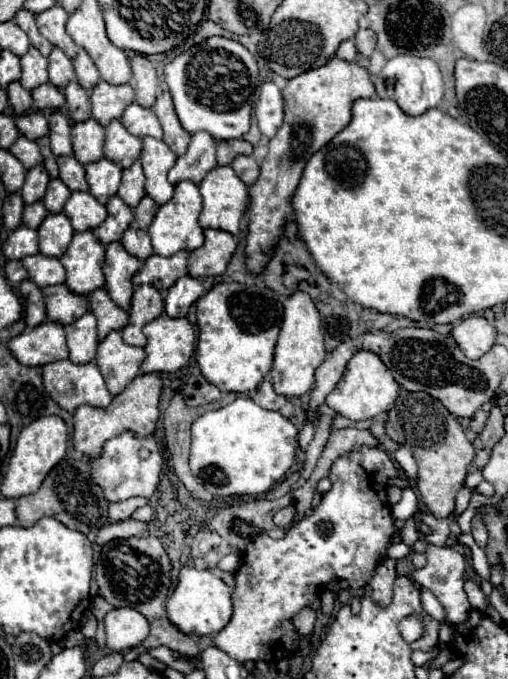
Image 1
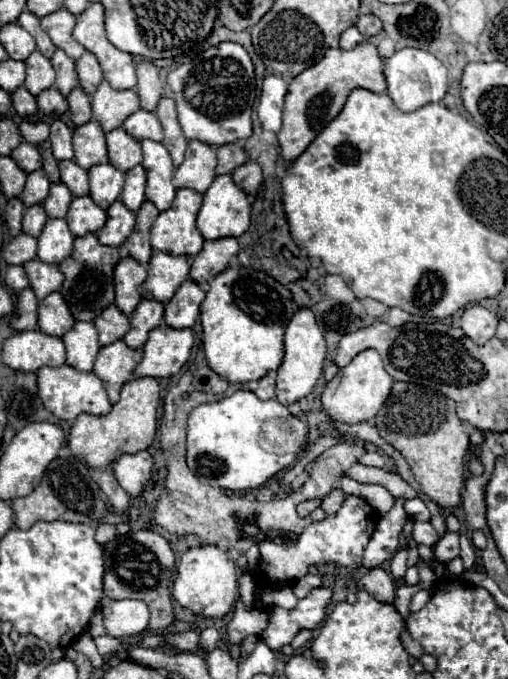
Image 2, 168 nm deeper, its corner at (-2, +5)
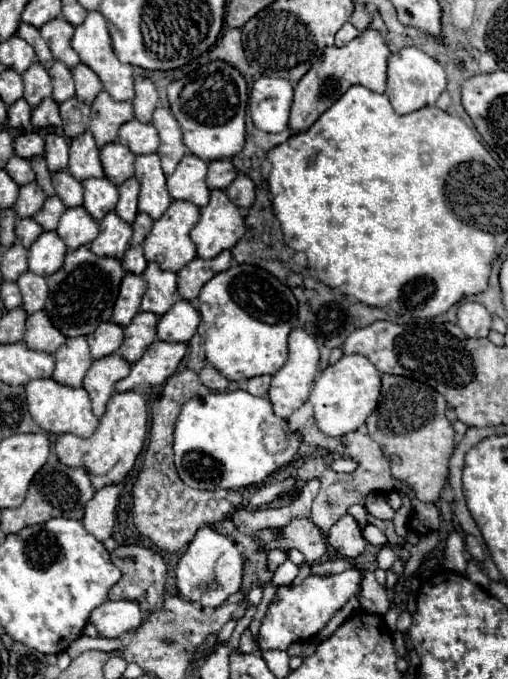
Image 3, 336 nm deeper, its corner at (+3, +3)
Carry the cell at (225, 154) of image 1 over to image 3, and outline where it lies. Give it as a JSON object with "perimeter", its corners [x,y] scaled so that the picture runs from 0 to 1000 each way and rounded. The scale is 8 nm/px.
{"perimeter":[[[425,234],[409,240],[409,275],[413,278],[445,278],[461,267],[465,258],[469,252],[453,234]]]}

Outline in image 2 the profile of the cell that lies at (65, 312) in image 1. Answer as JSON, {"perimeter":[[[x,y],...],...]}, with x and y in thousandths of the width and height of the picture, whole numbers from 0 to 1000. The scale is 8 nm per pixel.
{"perimeter":[[[100,432],[100,437],[89,437],[77,446],[73,461],[77,461],[73,482],[89,493],[124,496],[148,479],[148,470],[140,467],[132,446],[124,443],[124,437],[116,432]]]}

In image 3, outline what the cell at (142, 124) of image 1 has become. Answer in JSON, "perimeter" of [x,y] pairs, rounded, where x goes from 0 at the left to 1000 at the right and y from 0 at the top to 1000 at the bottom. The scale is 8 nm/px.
{"perimeter":[[[260,175],[236,187],[232,208],[248,214],[260,225],[283,228],[283,225],[303,225],[311,219],[315,202],[303,184],[272,181],[272,175]]]}

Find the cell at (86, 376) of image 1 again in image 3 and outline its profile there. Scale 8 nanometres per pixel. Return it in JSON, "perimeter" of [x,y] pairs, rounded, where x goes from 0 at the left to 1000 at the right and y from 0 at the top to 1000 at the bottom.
{"perimeter":[[[102,555],[67,558],[51,567],[51,591],[63,617],[94,638],[146,638],[154,644],[177,644],[193,629],[193,614],[181,608],[181,591],[165,570],[134,570]]]}

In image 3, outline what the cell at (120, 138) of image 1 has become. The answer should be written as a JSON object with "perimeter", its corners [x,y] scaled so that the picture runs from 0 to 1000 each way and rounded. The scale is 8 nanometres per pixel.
{"perimeter":[[[232,208],[213,211],[197,219],[197,237],[201,237],[205,255],[228,272],[236,272],[240,267],[264,258],[264,234],[268,228]]]}

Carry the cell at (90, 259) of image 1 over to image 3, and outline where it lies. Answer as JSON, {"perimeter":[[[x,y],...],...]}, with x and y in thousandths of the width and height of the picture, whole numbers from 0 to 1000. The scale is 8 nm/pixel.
{"perimeter":[[[169,361],[134,370],[122,396],[94,408],[98,434],[87,458],[130,496],[177,493],[201,473],[220,470],[220,452],[228,446],[244,402],[248,399],[232,381],[193,378]]]}

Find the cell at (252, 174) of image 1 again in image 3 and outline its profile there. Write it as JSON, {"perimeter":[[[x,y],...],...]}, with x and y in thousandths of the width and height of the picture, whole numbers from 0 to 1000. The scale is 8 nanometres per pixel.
{"perimeter":[[[469,258],[461,264],[461,270],[453,270],[453,275],[445,275],[445,287],[453,290],[453,296],[469,305],[492,305],[500,299],[504,290],[504,275],[500,267],[484,258]]]}

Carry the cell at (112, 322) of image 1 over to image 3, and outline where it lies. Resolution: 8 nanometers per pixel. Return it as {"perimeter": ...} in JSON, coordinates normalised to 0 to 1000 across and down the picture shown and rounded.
{"perimeter":[[[220,473],[197,476],[193,485],[173,496],[181,526],[197,529],[197,526],[209,526],[209,523],[232,517],[232,511],[240,508],[240,499],[244,499],[244,487],[236,479],[220,476]]]}

